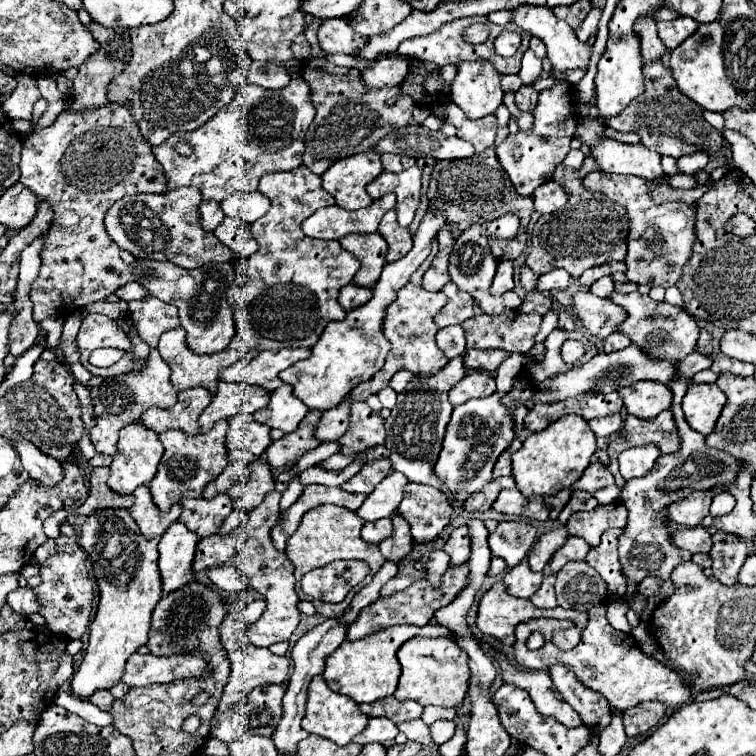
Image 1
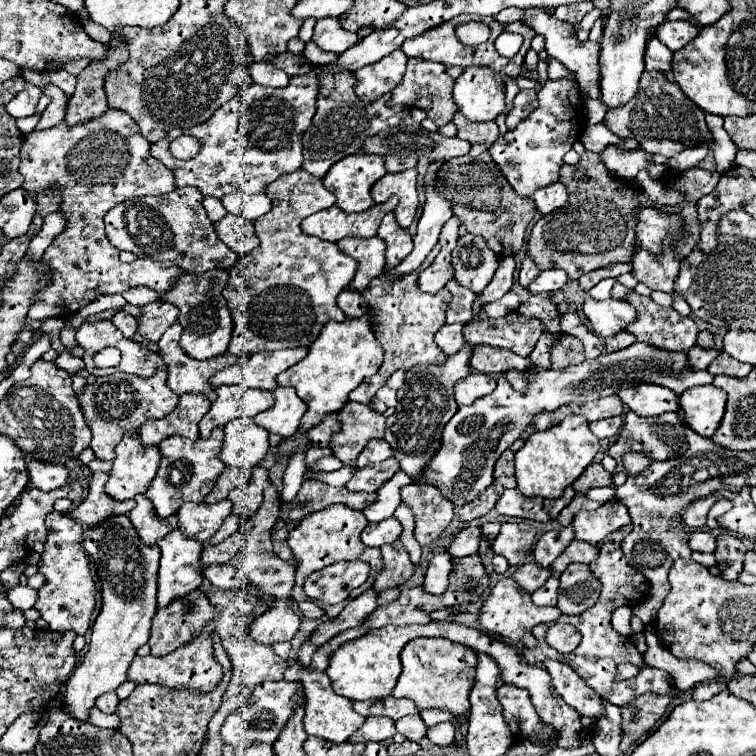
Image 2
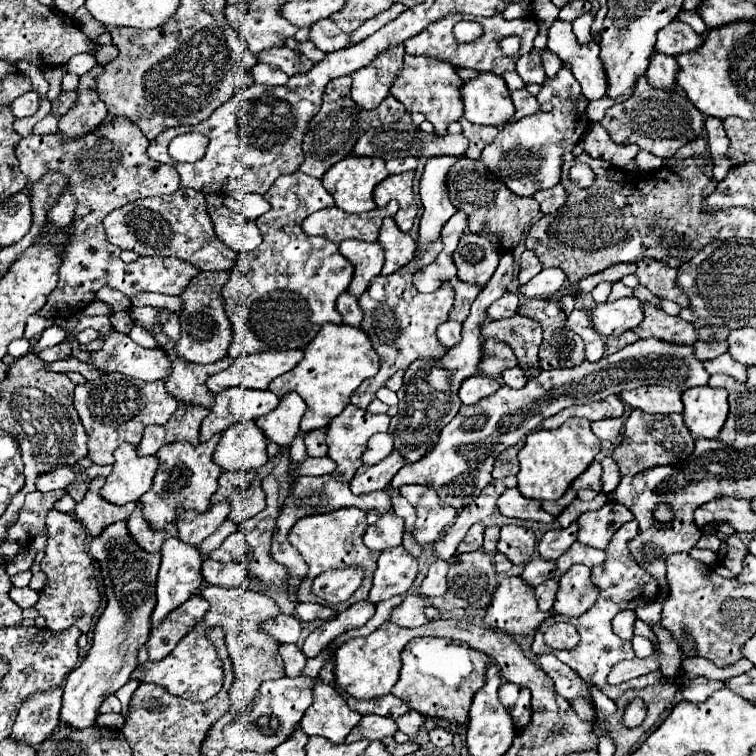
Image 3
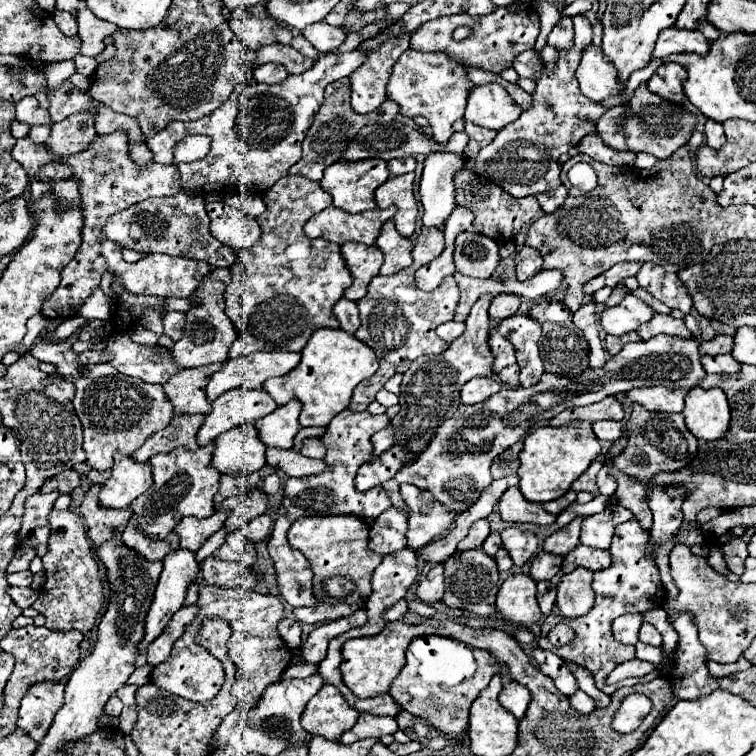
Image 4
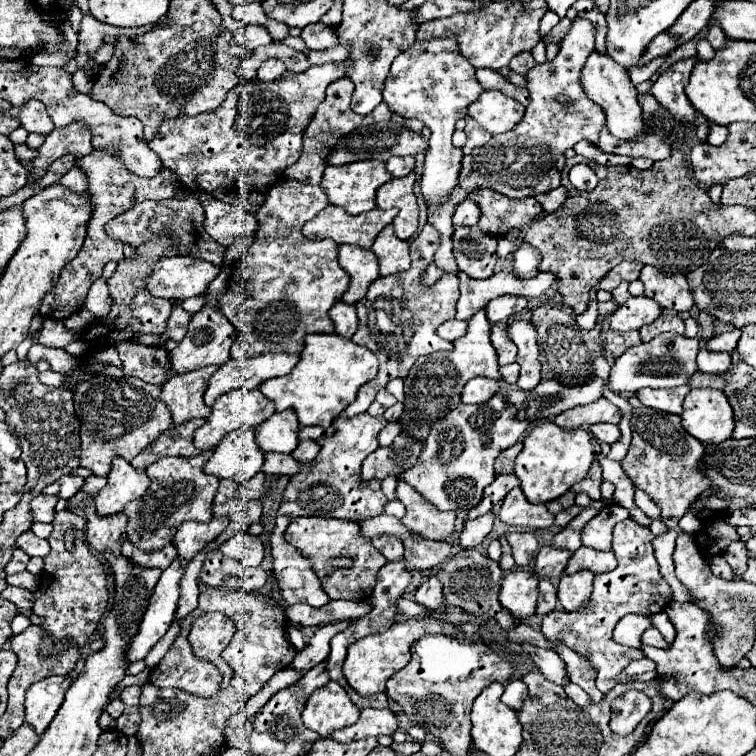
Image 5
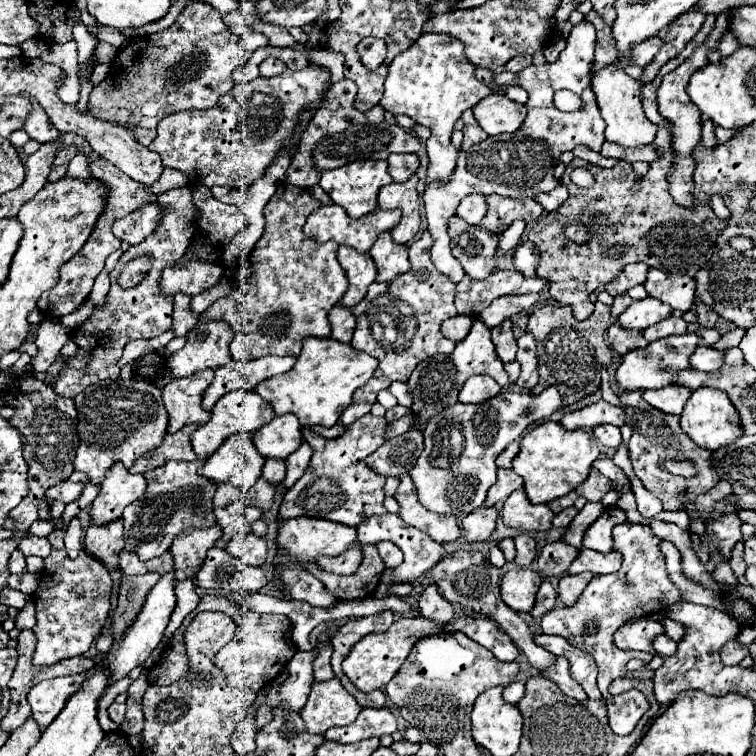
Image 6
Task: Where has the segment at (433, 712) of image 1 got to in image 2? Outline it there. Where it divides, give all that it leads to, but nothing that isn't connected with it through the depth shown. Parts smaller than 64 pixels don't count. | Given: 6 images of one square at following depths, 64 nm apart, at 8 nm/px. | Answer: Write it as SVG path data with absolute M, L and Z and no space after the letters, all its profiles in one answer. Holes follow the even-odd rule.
M426 709L420 712L424 723L428 728L445 721L451 721L453 719L453 714L448 711L442 711L439 709ZM428 714L428 716L426 716Z

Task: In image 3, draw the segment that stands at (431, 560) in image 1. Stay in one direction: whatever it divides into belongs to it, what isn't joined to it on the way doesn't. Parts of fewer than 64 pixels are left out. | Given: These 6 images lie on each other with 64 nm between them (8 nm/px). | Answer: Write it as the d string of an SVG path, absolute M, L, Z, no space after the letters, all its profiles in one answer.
M436 560L434 564L430 564L428 574L420 586L420 594L424 596L444 596L444 592L448 590L448 562L446 560Z

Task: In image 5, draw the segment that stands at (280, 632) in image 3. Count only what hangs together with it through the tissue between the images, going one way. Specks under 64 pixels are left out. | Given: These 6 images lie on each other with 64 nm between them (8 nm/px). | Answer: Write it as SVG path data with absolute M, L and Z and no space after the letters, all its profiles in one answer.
M288 622L288 628L286 628L286 636L290 640L290 644L296 648L296 650L302 650L304 648L304 636L300 632L300 628L292 622Z

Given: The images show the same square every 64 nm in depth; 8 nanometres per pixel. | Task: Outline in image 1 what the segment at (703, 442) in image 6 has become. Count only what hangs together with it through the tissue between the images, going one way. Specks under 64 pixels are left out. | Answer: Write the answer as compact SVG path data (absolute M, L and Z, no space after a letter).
M690 384L682 400L686 422L700 434L708 436L726 404L726 394L716 384Z

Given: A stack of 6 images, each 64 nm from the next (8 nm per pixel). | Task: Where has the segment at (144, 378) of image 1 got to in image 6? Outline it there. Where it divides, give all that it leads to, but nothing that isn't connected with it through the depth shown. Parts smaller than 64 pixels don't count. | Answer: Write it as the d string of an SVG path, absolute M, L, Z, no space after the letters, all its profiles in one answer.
M134 376L104 380L104 384L98 382L96 386L80 392L74 402L78 410L80 436L74 468L86 472L94 484L100 484L106 472L118 460L130 468L138 456L148 454L162 442L168 428L168 414L162 402L162 392L150 380L136 380Z

